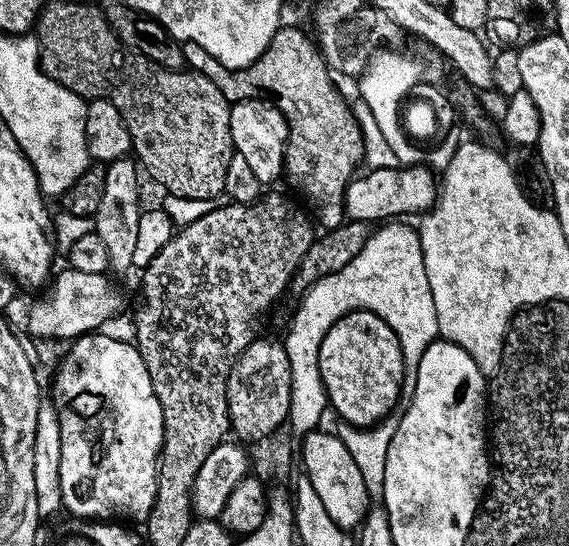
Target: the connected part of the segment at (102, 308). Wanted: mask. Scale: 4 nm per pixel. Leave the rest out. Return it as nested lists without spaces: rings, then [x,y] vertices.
[[[64,267],[50,283],[50,295],[36,300],[28,311],[25,330],[31,337],[43,339],[75,340],[83,335],[97,332],[106,321],[120,309],[122,297],[103,273],[76,271]]]

